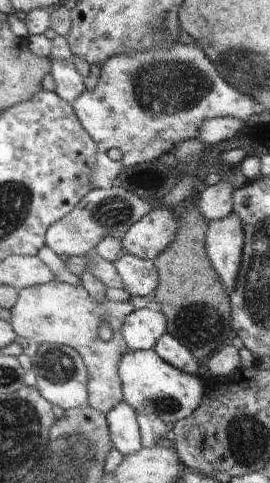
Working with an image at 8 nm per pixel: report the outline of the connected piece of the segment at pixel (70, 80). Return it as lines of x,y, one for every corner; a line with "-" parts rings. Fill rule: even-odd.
52,59
51,72
59,98
71,104
86,91
84,78
71,60

